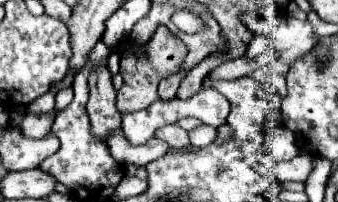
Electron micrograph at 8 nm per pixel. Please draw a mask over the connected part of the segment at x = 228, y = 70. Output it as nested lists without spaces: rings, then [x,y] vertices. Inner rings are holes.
[[[237,58],[231,62],[223,62],[217,68],[213,68],[205,80],[237,80],[241,76],[251,76],[255,70],[253,60]]]

